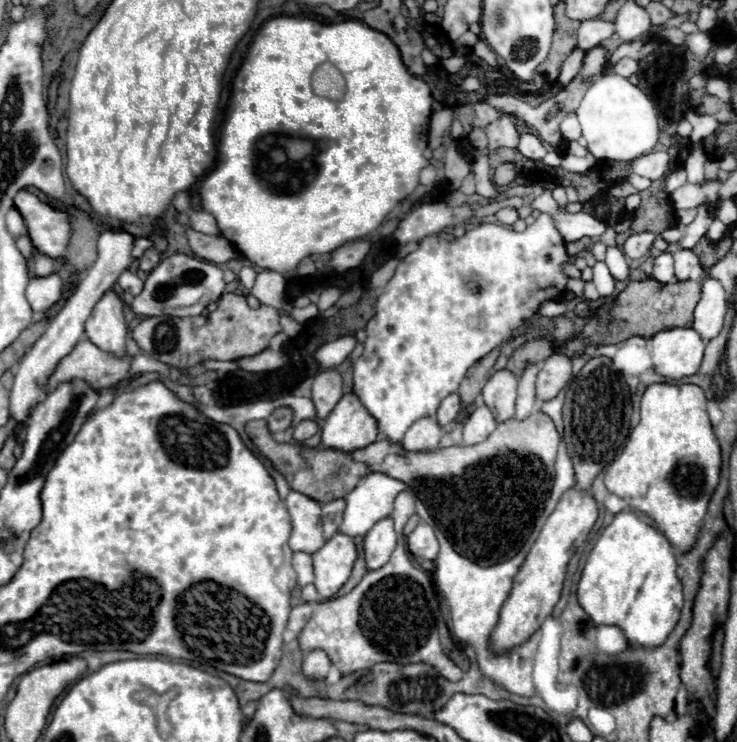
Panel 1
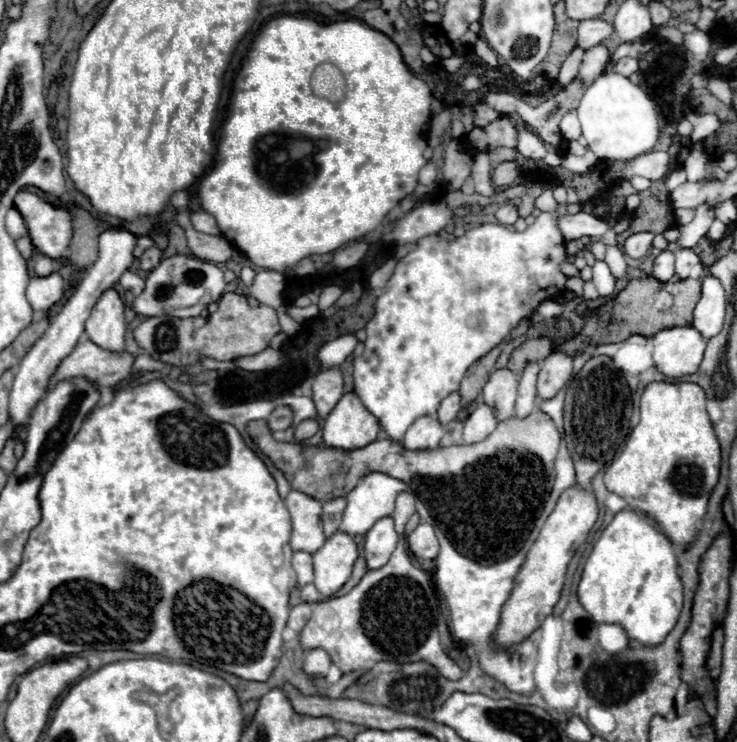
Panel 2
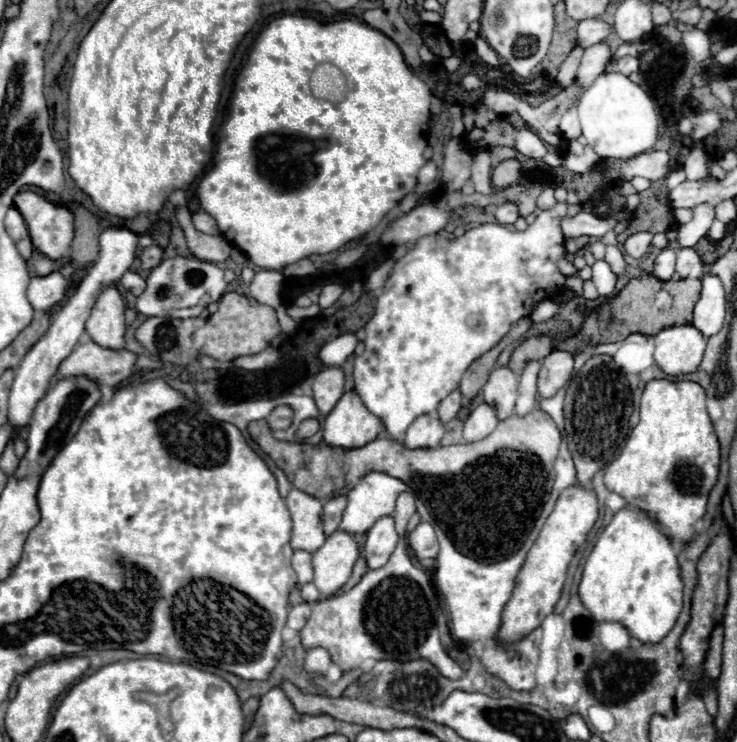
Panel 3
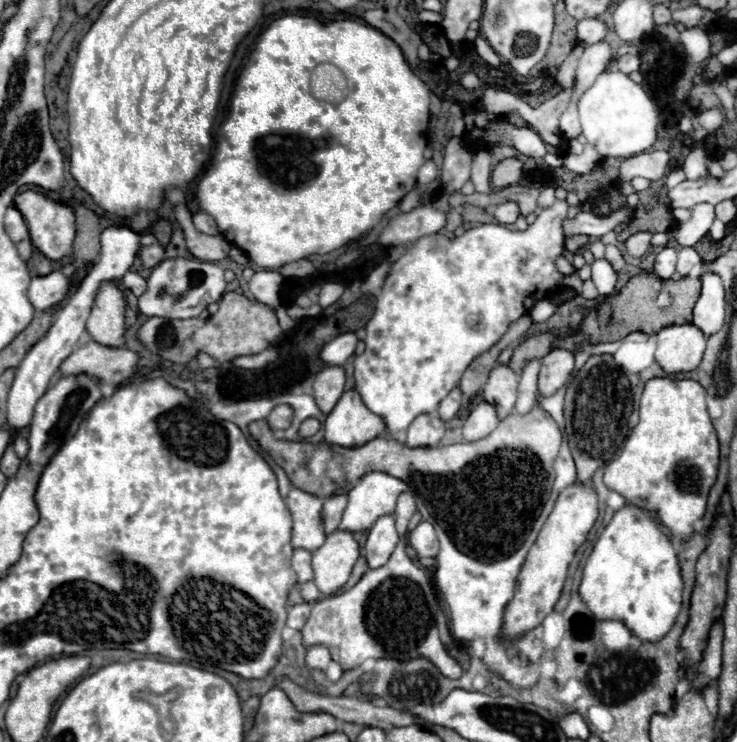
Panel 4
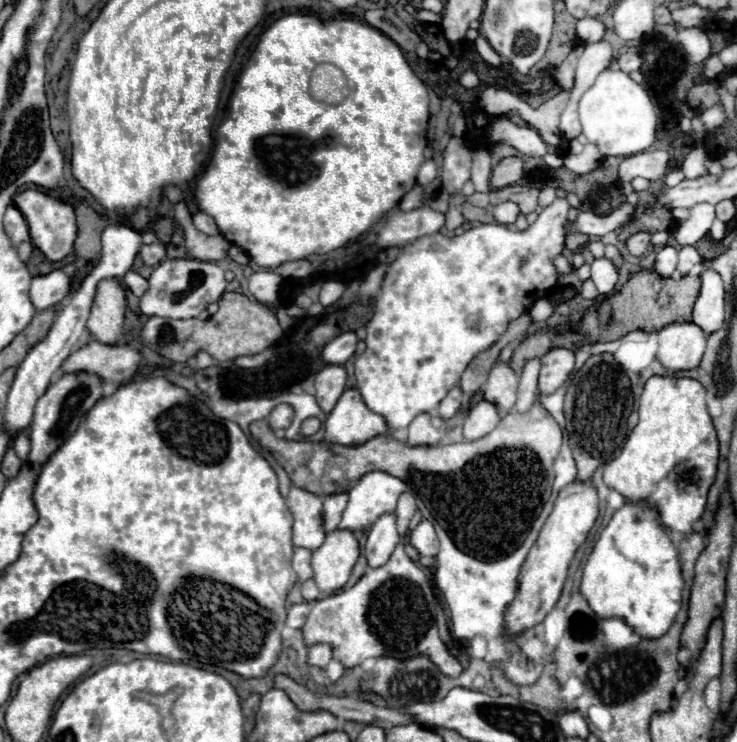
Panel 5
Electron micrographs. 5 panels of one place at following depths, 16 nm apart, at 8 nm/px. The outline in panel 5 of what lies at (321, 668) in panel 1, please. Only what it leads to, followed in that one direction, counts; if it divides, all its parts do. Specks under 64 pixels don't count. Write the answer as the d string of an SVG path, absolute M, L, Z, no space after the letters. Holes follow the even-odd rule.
M314 644L310 646L310 652L308 652L308 662L312 666L318 666L318 668L326 668L328 662L332 658L332 650L328 648L328 644Z

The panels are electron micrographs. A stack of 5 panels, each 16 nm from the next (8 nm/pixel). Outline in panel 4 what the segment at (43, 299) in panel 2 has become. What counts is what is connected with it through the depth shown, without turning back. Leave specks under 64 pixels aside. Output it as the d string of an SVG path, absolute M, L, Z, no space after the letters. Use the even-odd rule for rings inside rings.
M54 270L46 276L32 278L32 284L28 290L28 298L38 312L52 308L66 294L68 294L68 278L60 270Z

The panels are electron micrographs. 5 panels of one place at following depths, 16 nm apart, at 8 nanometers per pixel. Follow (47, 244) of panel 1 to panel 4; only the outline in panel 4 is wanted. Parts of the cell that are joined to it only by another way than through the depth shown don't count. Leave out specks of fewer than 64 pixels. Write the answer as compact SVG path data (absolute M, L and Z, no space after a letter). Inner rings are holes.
M24 190L14 198L16 208L22 212L24 220L28 222L32 244L48 258L48 260L62 260L70 254L72 242L76 238L76 224L74 224L74 210L68 204L52 200L36 190Z

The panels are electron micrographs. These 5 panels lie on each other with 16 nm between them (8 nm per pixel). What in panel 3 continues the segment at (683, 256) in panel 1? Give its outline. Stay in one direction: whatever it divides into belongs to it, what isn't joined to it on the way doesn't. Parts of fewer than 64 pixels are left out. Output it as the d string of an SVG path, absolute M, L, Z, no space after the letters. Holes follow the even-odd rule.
M680 248L680 250L678 250L678 262L676 262L676 272L678 272L678 276L680 276L680 278L690 276L690 270L692 270L696 264L700 264L700 262L702 262L702 260L700 260L700 256L696 254L694 248Z

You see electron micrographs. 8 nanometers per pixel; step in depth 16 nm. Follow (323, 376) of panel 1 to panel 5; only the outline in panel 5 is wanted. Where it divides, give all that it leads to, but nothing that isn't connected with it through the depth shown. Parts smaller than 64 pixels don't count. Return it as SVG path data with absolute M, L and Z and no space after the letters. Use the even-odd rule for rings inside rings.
M326 364L318 374L316 374L316 398L318 404L324 412L330 412L338 398L344 392L346 384L346 368L338 364Z

